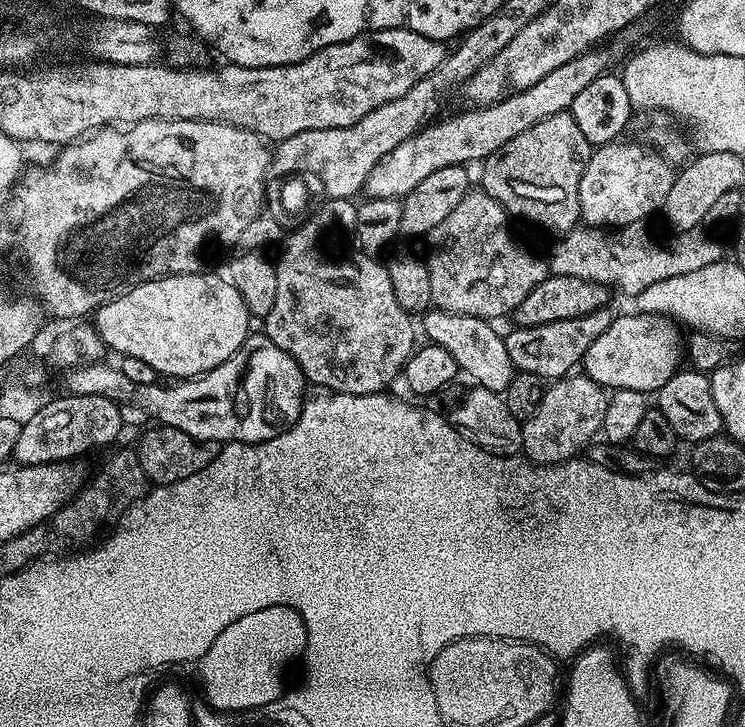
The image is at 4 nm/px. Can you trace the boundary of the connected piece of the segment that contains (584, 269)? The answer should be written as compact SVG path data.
M647 223L628 224L625 228L609 230L591 226L577 226L563 233L552 248L550 272L553 276L582 278L598 282L626 295L636 295L654 282L693 273L702 266L725 259L724 248L712 236L699 236L699 231L676 232L659 236L648 229Z

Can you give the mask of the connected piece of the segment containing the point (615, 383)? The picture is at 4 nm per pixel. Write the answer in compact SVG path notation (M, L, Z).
M617 315L612 325L586 350L582 361L583 375L589 376L595 384L599 384L605 390L625 388L626 390L638 390L645 394L655 394L678 370L676 364L682 360L682 354L678 352L678 340L676 338L677 325L666 316L640 315L626 317Z

